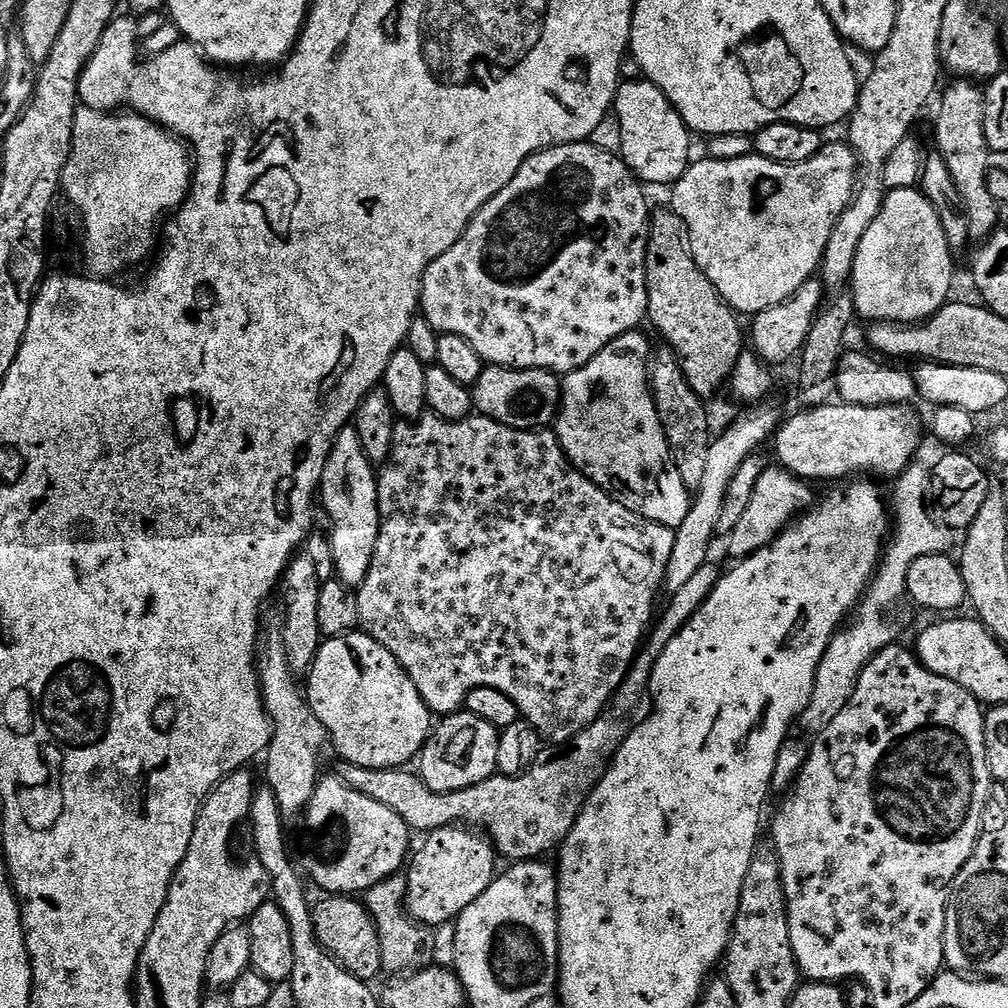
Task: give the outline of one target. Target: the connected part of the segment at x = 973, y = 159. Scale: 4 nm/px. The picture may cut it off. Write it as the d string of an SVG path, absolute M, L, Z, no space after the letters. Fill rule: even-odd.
M953 79L953 84L939 97L940 109L936 112L936 148L935 151L946 162L946 170L950 170L950 178L954 178L954 186L960 195L962 211L968 218L970 226L969 241L983 242L997 231L1000 224L1000 211L990 198L990 186L988 185L988 173L990 171L990 153L986 142L986 130L984 129L984 94L973 81L969 79Z

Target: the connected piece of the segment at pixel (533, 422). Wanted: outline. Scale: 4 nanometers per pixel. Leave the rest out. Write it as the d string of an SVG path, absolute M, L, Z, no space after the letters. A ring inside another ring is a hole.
M493 364L484 367L482 378L478 378L470 391L479 415L502 426L534 432L557 423L557 416L561 413L561 385L561 377L545 368L503 368Z

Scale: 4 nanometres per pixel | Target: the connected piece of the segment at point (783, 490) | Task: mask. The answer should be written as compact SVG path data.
M768 466L758 482L754 485L754 492L742 518L726 536L728 552L733 561L739 562L746 556L765 548L771 540L775 540L793 520L797 519L805 510L812 507L814 497L809 481L802 480L792 472L785 472L776 466Z

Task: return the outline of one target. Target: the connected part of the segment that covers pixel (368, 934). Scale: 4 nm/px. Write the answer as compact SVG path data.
M334 894L325 897L313 909L315 918L315 932L319 942L348 972L358 979L372 982L379 973L383 973L383 958L381 952L381 938L376 928L376 922L365 903L359 899L344 894Z

